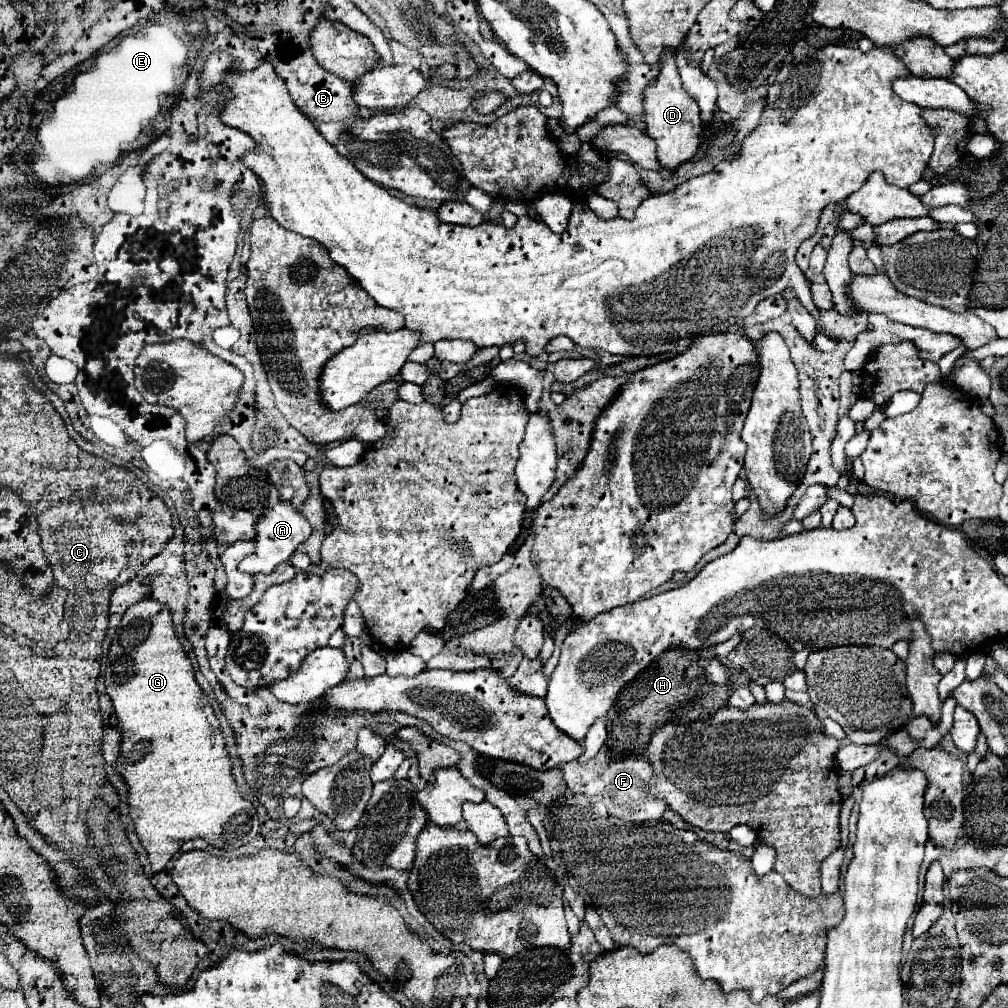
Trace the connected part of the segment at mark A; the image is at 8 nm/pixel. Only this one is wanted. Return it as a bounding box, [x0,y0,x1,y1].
[239,502,311,574]

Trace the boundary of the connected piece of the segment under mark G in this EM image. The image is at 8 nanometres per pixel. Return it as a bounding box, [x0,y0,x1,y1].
[103,600,259,872]

